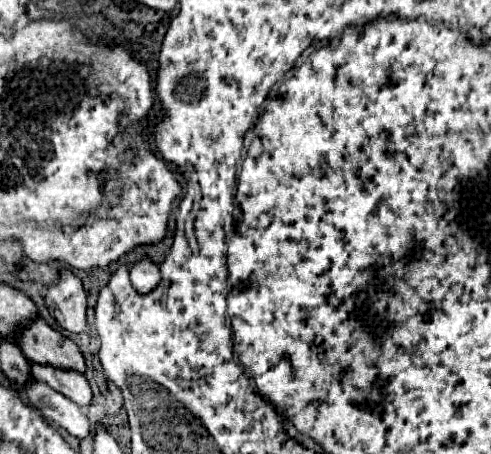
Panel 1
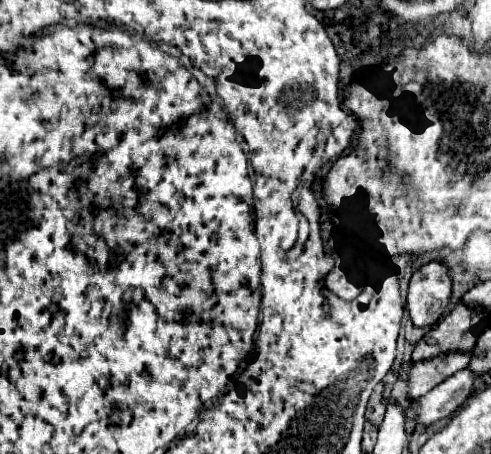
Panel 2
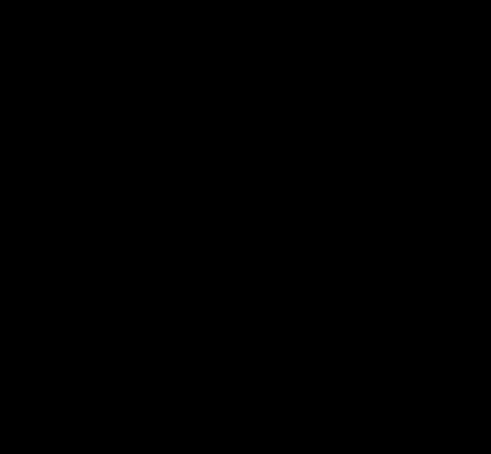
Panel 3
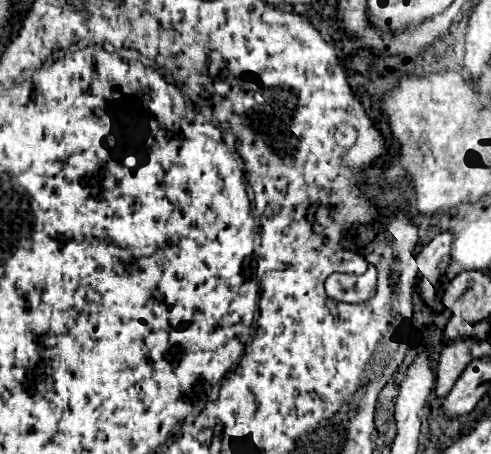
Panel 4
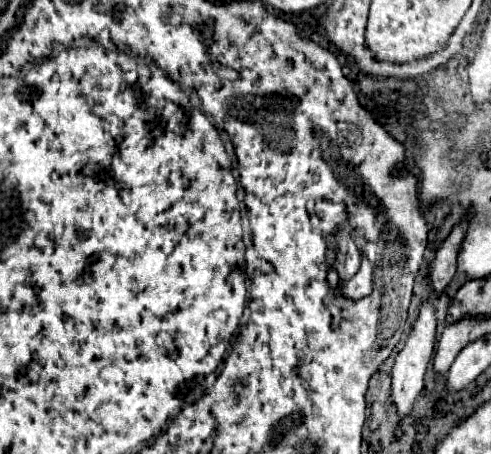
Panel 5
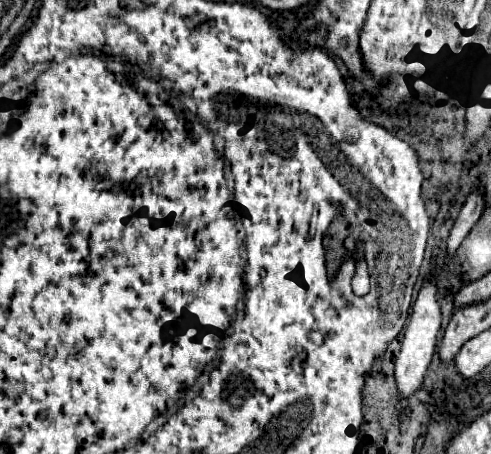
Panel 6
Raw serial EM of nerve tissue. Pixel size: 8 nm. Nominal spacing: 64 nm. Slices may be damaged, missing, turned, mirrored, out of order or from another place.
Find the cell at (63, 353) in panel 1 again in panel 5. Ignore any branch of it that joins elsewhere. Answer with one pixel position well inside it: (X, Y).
(486, 297)

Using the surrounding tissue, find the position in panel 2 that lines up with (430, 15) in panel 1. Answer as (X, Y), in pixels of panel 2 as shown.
(60, 15)

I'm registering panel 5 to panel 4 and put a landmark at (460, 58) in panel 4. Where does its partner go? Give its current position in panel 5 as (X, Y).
(466, 66)

